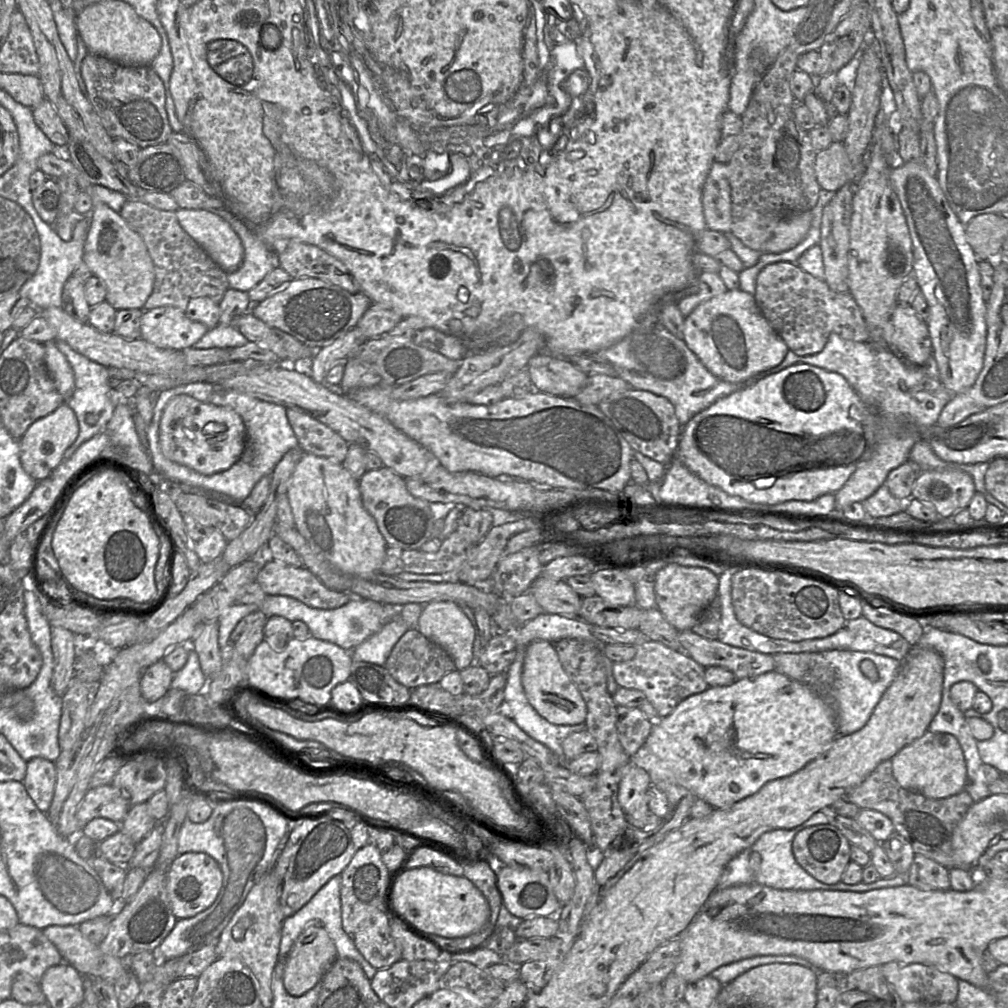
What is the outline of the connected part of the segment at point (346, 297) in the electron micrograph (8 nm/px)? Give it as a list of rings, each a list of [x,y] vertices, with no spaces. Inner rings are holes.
[[[303,277],[292,279],[286,287],[255,304],[251,313],[271,328],[290,334],[307,346],[323,348],[354,328],[371,305],[372,301],[362,291],[352,294],[330,282]]]

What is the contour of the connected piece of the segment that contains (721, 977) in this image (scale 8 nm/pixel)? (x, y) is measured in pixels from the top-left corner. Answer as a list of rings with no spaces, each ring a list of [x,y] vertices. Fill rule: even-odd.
[[[766,955],[751,957],[720,966],[711,973],[711,976],[719,980],[719,982],[724,986],[754,967],[773,963],[799,964],[811,968],[818,973],[820,972],[811,962],[798,956]]]

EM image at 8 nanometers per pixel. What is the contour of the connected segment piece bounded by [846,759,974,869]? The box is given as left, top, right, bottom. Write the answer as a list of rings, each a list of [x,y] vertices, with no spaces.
[[[888,759],[882,761],[860,785],[851,789],[846,797],[860,809],[876,810],[886,815],[895,831],[911,844],[915,854],[924,855],[948,869],[956,868],[952,848],[953,831],[974,803],[965,790],[942,799],[928,798],[907,790],[895,779],[892,759]]]

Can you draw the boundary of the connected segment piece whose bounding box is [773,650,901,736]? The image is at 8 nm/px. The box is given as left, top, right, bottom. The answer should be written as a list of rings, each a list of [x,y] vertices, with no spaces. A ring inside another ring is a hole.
[[[827,650],[823,652],[776,653],[773,654],[775,670],[793,680],[808,685],[828,700],[836,712],[838,733],[849,735],[862,729],[879,703],[886,689],[901,669],[897,659],[873,652],[853,650]],[[870,660],[877,668],[879,678],[873,682],[860,670],[860,663]]]

